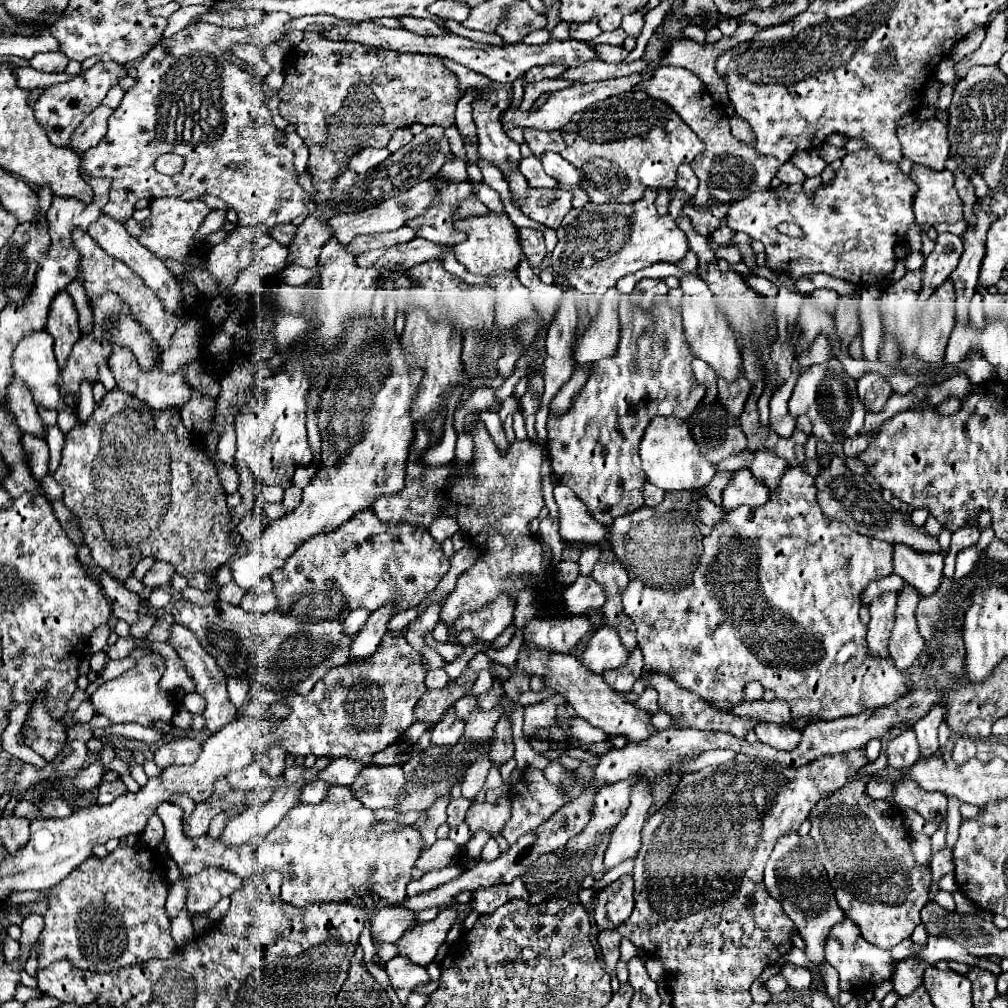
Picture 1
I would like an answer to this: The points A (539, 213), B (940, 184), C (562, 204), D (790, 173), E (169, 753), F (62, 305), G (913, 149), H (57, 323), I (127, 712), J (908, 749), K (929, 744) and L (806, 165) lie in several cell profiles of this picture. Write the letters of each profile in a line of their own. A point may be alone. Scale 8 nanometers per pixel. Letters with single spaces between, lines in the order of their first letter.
A C
B
D
E
F H
G
I
J
K
L

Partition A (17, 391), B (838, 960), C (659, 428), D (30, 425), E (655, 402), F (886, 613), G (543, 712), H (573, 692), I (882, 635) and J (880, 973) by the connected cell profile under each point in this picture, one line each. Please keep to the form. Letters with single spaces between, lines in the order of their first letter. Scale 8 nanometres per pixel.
A D
B J
C
E
F I
G
H

